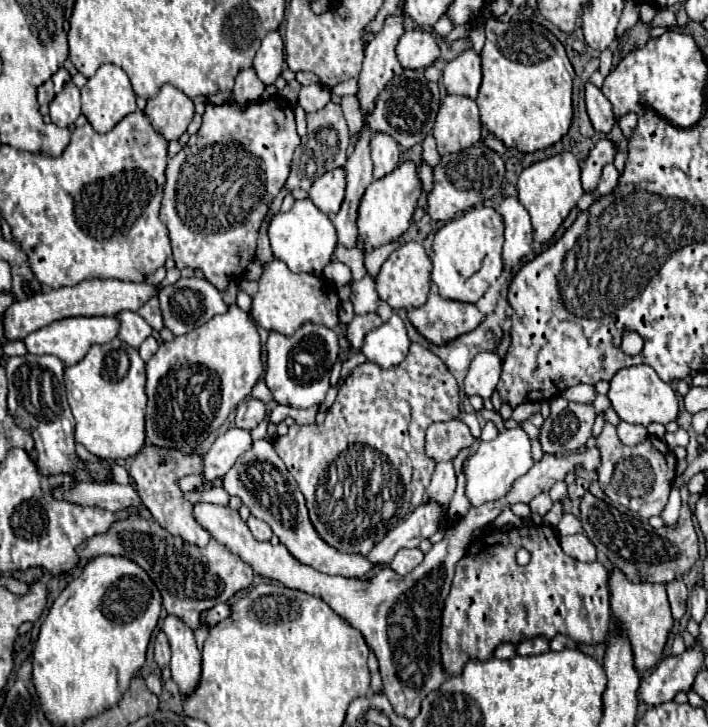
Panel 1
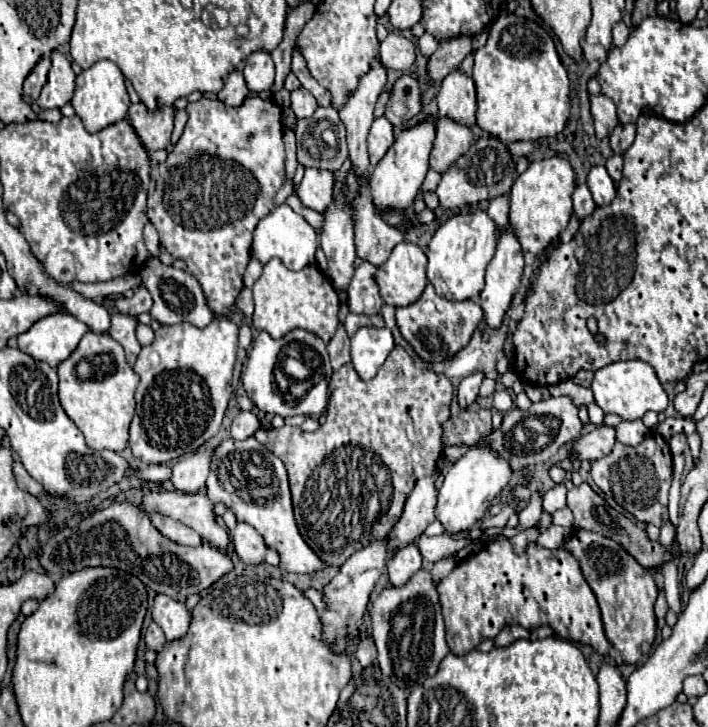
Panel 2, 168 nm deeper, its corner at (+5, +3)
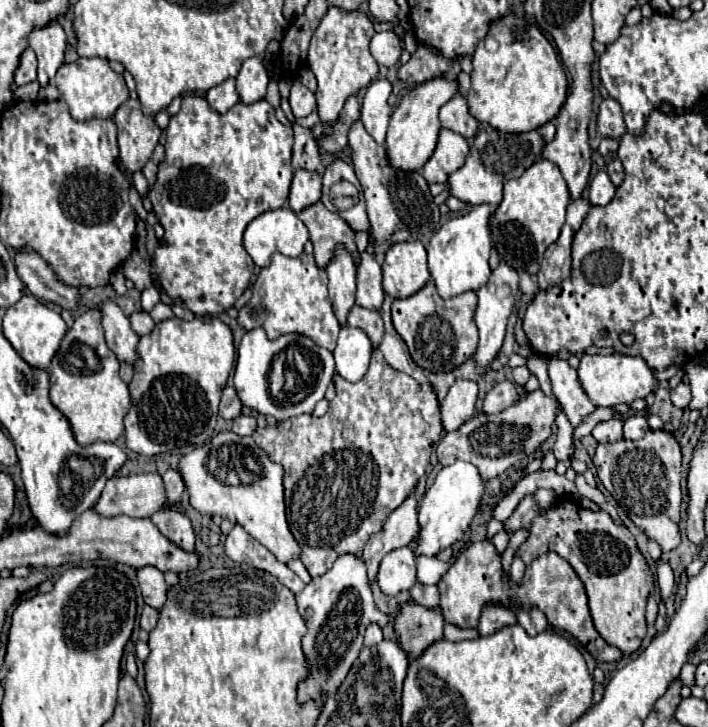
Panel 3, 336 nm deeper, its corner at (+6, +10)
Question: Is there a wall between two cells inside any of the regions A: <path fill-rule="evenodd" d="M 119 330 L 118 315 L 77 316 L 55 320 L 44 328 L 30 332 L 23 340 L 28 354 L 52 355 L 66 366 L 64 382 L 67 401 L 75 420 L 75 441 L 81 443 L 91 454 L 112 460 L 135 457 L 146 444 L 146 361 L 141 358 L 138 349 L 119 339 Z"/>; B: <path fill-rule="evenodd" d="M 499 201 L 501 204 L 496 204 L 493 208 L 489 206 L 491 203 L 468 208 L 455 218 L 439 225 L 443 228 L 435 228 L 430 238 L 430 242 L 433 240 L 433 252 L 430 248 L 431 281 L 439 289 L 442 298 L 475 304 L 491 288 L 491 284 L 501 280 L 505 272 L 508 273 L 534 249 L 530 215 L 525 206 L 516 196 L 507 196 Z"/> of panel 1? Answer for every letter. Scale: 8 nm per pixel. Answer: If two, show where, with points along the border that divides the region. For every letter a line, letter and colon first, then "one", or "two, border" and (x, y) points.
A: two, border (118, 337), (114, 337), (105, 343), (93, 345), (81, 359), (66, 367)
B: two, border (496, 206), (504, 225), (502, 257), (505, 271)

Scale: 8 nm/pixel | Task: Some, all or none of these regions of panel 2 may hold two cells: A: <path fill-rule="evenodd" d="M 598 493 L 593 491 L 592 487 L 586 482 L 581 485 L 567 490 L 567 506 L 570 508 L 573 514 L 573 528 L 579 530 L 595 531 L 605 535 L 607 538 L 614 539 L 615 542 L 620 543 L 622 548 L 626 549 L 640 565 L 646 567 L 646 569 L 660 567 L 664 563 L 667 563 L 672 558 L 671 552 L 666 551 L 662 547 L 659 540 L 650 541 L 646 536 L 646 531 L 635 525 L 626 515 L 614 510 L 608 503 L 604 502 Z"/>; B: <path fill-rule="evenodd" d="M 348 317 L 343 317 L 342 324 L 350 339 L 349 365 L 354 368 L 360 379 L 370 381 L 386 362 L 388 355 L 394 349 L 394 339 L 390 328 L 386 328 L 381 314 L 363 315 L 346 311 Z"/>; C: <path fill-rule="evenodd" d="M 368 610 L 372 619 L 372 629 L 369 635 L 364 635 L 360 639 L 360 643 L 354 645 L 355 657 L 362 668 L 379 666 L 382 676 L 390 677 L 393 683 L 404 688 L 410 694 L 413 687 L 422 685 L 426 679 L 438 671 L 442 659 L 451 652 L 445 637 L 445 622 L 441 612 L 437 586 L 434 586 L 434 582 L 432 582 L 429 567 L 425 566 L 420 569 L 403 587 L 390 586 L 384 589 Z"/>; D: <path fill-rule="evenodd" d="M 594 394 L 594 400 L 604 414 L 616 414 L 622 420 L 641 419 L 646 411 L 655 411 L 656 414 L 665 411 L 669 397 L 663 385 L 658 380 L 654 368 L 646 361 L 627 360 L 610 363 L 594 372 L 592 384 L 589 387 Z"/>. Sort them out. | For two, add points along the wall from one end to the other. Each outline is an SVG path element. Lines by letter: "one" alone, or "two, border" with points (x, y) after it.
A: one
B: two, border (385, 326), (361, 326), (349, 336)
C: two, border (369, 635), (372, 637), (376, 650), (376, 657), (374, 659), (376, 664)
D: one

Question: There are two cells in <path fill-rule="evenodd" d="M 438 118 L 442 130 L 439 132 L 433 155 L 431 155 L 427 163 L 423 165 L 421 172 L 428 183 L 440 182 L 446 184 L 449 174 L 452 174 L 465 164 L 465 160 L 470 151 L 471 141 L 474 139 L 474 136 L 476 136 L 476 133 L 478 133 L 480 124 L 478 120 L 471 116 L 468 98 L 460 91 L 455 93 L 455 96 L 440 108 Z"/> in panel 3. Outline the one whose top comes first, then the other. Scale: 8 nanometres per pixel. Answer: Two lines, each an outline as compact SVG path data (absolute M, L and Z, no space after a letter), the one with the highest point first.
M460 91L440 108L438 118L442 128L457 132L469 142L474 139L480 126L469 112L468 98Z
M442 128L433 155L421 169L425 180L446 184L449 174L465 164L470 145L471 142L457 132Z

